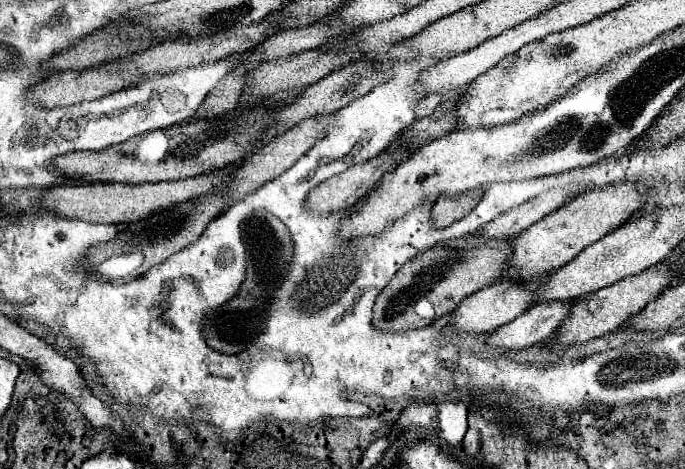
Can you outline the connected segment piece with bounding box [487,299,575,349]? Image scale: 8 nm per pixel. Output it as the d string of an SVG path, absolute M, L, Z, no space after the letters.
M571 299L537 303L511 323L501 325L493 335L489 335L487 343L497 349L523 349L547 341L569 317L573 303L575 301Z

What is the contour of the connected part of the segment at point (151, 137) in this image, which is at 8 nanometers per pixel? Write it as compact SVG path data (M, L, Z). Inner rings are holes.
M165 129L155 130L132 137L137 145L137 157L145 159L145 161L161 161L165 155Z

